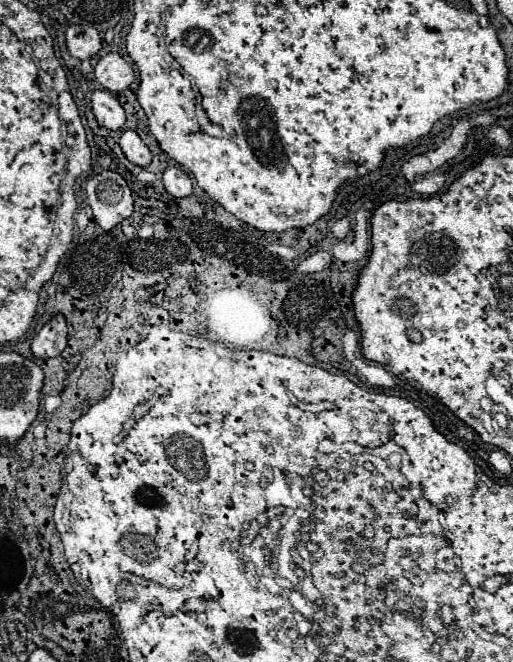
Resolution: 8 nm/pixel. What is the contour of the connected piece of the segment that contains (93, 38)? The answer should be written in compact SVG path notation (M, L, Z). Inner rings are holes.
M69 26L65 32L69 54L87 60L101 50L101 34L93 26Z

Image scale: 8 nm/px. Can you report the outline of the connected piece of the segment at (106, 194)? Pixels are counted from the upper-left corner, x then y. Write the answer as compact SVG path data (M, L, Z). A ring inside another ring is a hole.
M103 170L87 180L85 186L93 216L103 230L115 228L133 214L133 196L125 178L113 170Z

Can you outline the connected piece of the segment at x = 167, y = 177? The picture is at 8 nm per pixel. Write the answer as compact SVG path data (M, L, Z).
M169 166L163 172L163 186L175 198L185 198L193 190L189 174L185 170L181 170L181 168L175 168L175 166Z

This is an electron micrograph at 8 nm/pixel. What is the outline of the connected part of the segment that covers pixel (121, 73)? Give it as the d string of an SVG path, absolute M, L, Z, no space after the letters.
M111 52L97 62L95 78L109 92L121 92L121 90L129 88L129 84L135 80L135 72L123 56L119 56L117 52Z

